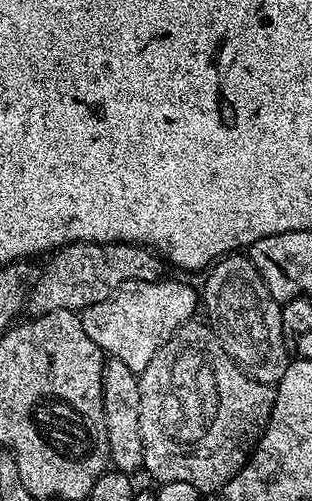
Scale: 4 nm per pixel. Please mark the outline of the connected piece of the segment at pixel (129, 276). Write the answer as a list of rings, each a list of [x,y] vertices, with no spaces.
[[[76,241],[73,245],[65,245],[63,248],[56,250],[52,254],[51,260],[53,262],[50,263],[49,266],[45,269],[45,274],[42,275],[41,278],[38,279],[37,282],[32,282],[31,288],[27,293],[27,309],[30,309],[28,312],[33,315],[40,315],[42,313],[50,313],[51,311],[55,311],[56,309],[72,309],[74,311],[80,311],[86,309],[87,307],[91,307],[95,303],[99,303],[103,299],[107,299],[110,297],[114,291],[117,289],[121,289],[124,285],[129,281],[156,281],[158,278],[162,276],[161,273],[161,265],[163,266],[163,261],[160,256],[154,250],[145,248],[144,245],[125,245],[120,241],[119,243],[115,243],[114,245],[100,245],[99,243],[91,243],[90,241]]]

